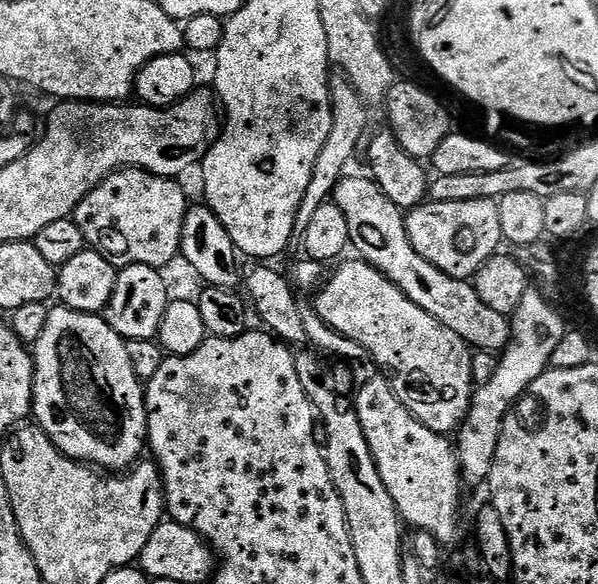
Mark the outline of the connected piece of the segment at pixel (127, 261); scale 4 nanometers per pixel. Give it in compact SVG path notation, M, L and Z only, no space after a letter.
M122 168L118 170L117 173L112 174L109 178L105 178L101 181L100 184L97 185L81 203L79 203L75 211L75 221L79 224L79 228L83 232L86 243L88 243L92 249L105 255L106 260L113 263L114 266L120 268L123 266L143 264L144 266L155 266L160 268L167 265L169 261L175 260L177 255L181 254L181 237L183 236L184 218L187 216L191 207L191 201L189 201L188 196L185 195L185 190L180 186L181 184L180 181L171 178L161 178L157 174L152 174L146 170Z

